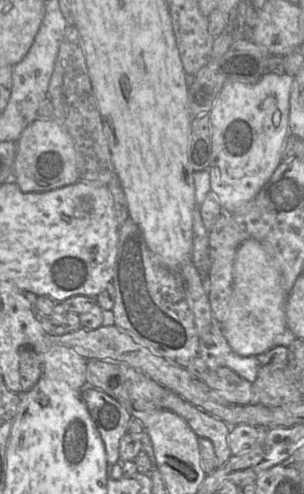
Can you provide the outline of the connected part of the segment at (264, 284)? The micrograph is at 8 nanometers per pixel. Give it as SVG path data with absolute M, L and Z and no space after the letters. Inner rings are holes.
M256 239L243 240L233 263L232 294L227 318L221 323L222 334L231 349L241 356L259 356L274 345L274 339L287 329L285 306L288 292L284 289L281 274L264 246Z

